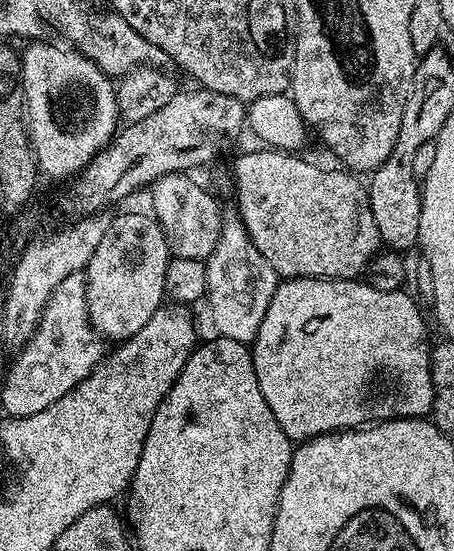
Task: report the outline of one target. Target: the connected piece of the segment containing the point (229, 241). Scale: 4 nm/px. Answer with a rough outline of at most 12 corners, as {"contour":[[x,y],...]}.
{"contour":[[241,219],[204,263],[225,338],[252,343],[279,281]]}

